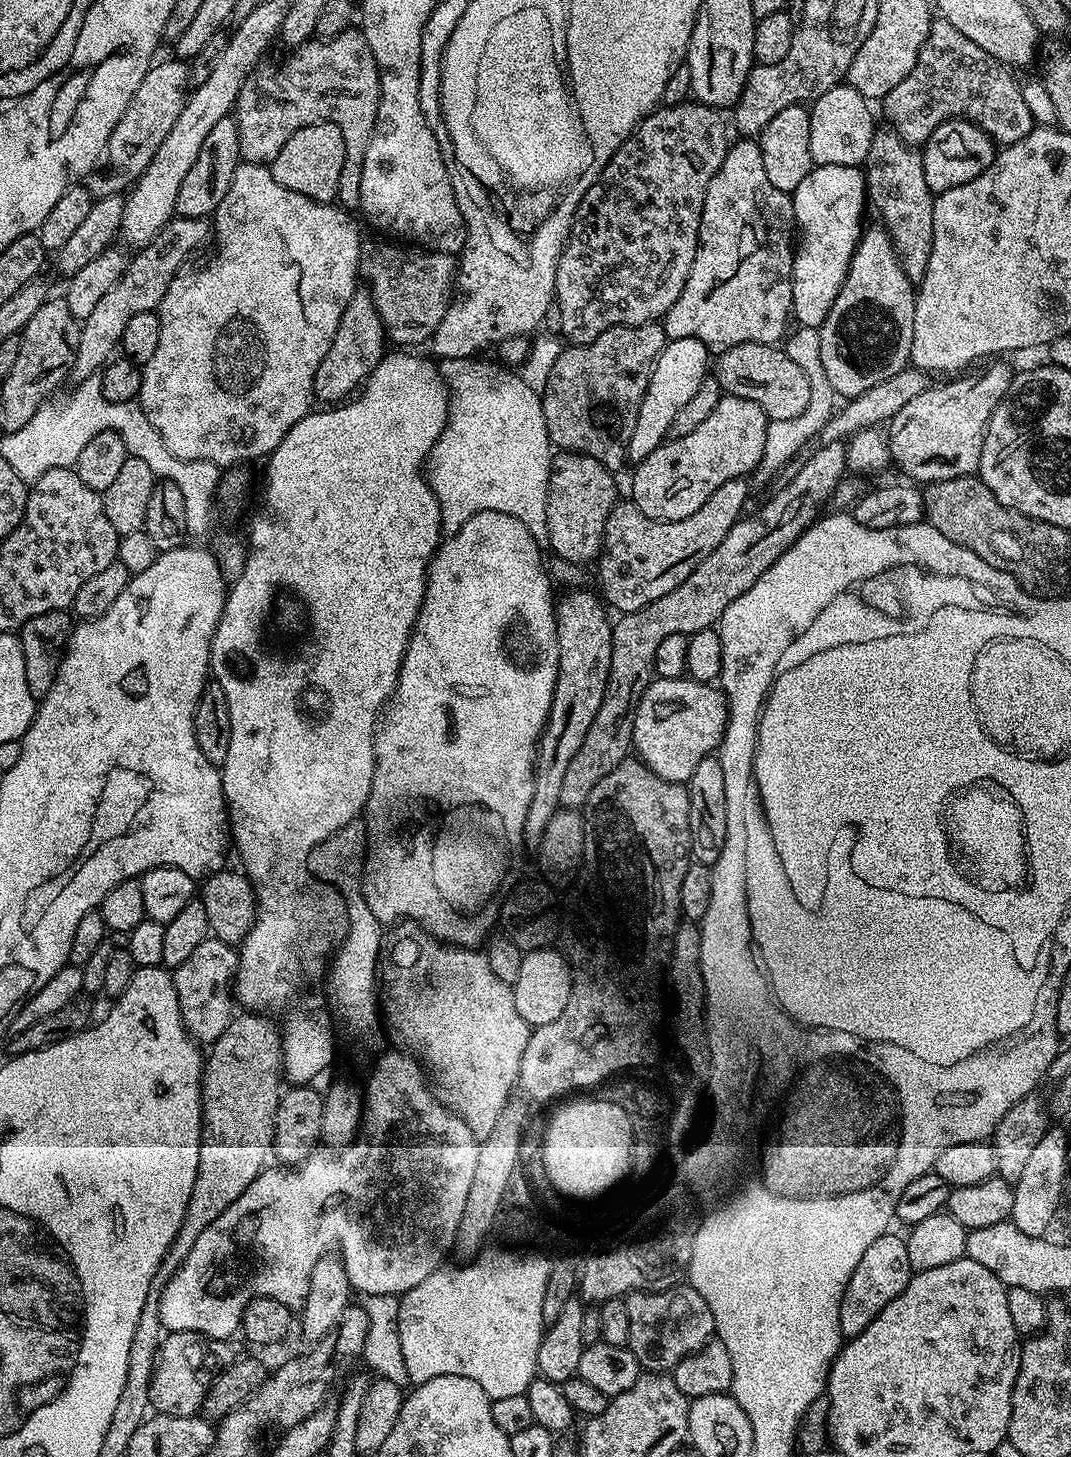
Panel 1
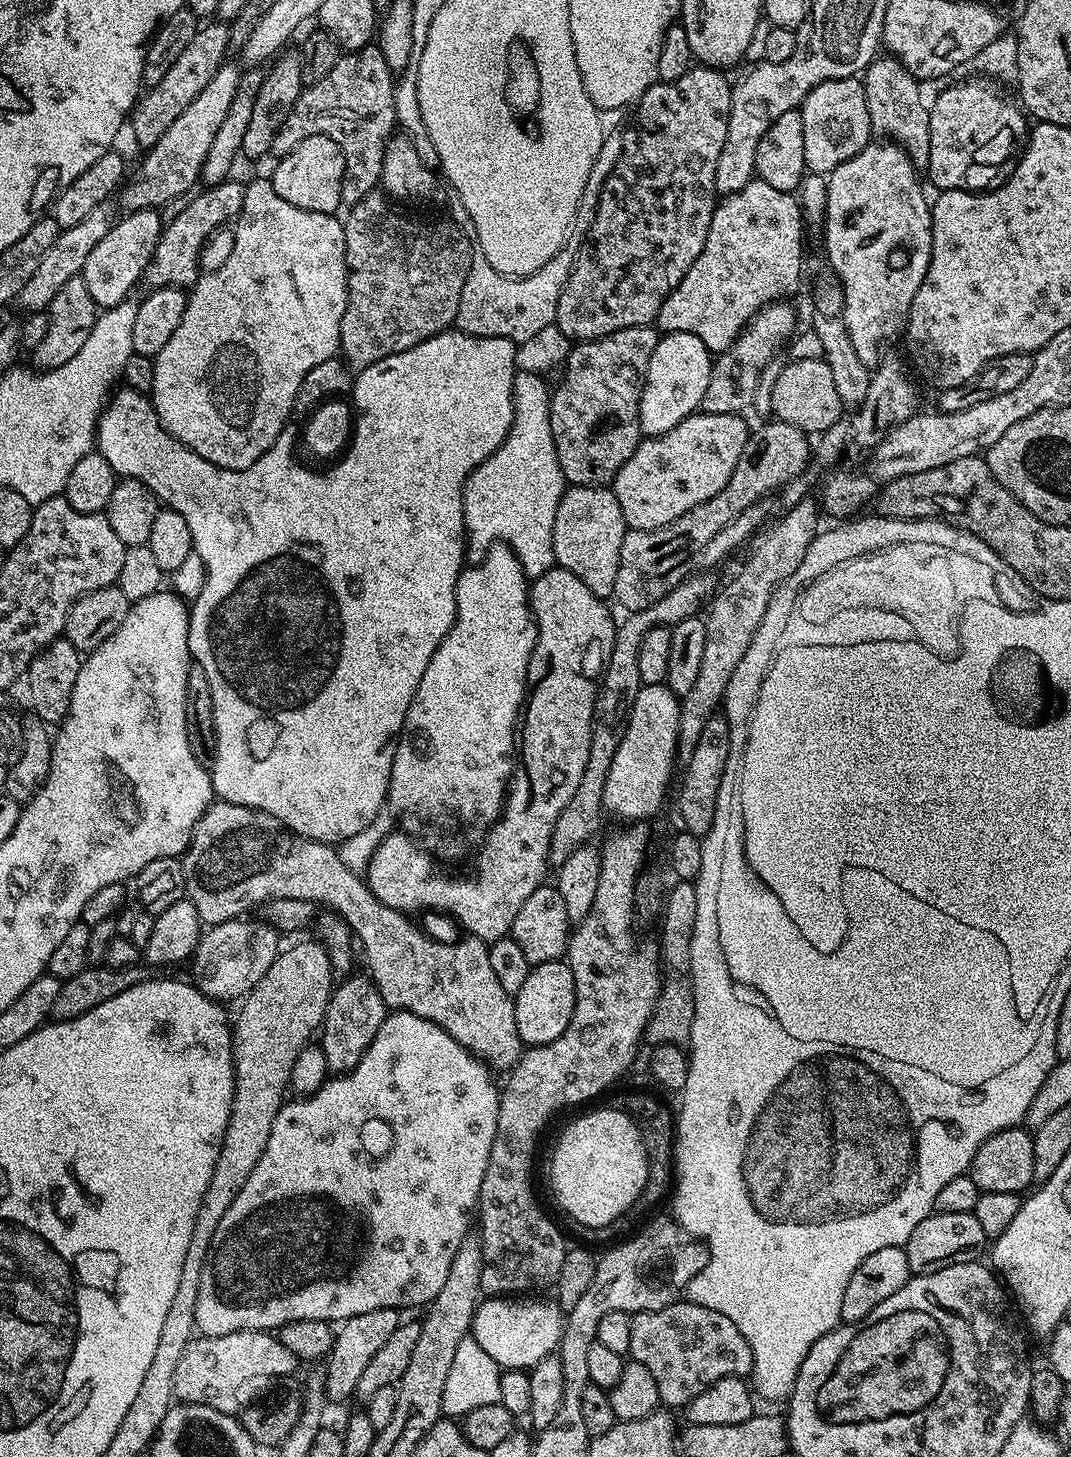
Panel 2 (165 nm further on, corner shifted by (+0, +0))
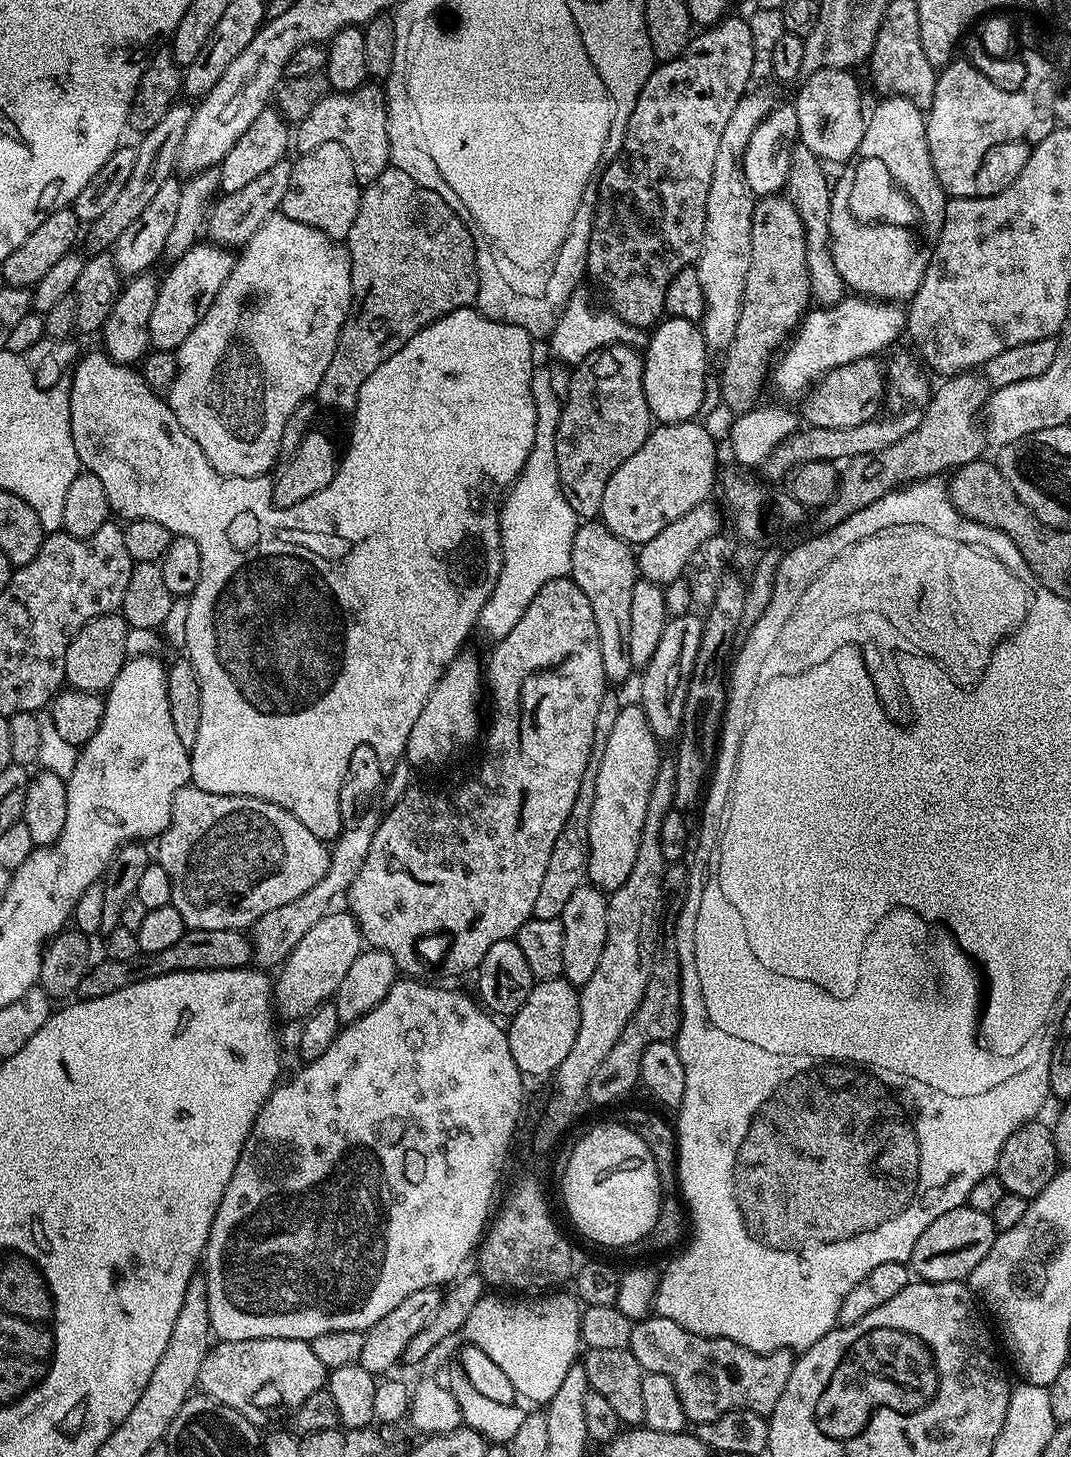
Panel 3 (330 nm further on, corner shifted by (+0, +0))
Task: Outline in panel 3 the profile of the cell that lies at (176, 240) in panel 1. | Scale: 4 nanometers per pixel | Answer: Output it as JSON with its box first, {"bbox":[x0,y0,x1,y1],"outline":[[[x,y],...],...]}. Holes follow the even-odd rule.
{"bbox":[206,158,293,250],"outline":[[[285,158],[274,162],[266,174],[258,174],[254,182],[242,186],[242,190],[223,193],[220,201],[211,205],[206,216],[206,236],[211,243],[223,246],[228,250],[239,249],[250,237],[270,218],[280,207],[282,198],[286,194],[286,186],[290,184],[293,161]]]}

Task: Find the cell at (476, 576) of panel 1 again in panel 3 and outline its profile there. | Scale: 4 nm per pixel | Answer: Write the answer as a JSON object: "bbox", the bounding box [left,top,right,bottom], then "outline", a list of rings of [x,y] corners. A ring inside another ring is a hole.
{"bbox":[406,654,482,769],"outline":[[[461,654],[456,657],[456,660],[452,663],[449,668],[444,670],[442,678],[438,682],[438,686],[434,690],[434,694],[430,694],[430,698],[426,698],[426,706],[422,706],[422,714],[418,714],[418,722],[414,722],[414,730],[410,730],[410,738],[408,739],[408,750],[406,753],[407,760],[413,764],[417,769],[424,768],[427,764],[440,764],[443,762],[447,756],[452,756],[455,752],[460,752],[463,750],[467,744],[477,743],[478,737],[482,732],[482,720],[480,724],[480,688],[482,692],[482,664],[475,660],[472,656],[467,656],[467,654]]]}

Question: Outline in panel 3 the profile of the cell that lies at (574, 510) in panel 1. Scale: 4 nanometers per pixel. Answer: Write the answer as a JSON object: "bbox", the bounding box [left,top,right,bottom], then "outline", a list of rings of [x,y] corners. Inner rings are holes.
{"bbox":[570,522,638,685],"outline":[[[584,522],[577,527],[574,534],[574,546],[570,550],[570,566],[572,567],[570,579],[580,587],[582,594],[586,594],[586,598],[590,598],[590,610],[594,610],[594,626],[598,626],[598,650],[602,650],[602,670],[604,671],[605,681],[609,685],[620,684],[628,675],[633,675],[634,672],[632,663],[630,662],[628,643],[626,643],[630,635],[630,598],[634,594],[634,586],[638,579],[638,569],[633,549],[622,538],[615,536],[603,522]]]}

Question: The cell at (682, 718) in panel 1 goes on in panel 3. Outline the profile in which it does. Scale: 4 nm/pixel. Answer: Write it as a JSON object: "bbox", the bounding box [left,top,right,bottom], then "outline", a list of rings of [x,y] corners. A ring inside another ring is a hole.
{"bbox":[586,703,661,894],"outline":[[[625,703],[610,729],[610,738],[606,738],[606,751],[594,786],[594,806],[590,810],[586,880],[605,894],[618,890],[634,867],[642,826],[646,822],[646,805],[650,803],[650,790],[654,790],[654,778],[660,769],[660,748],[661,741],[650,730],[650,722],[646,722],[639,703]]]}

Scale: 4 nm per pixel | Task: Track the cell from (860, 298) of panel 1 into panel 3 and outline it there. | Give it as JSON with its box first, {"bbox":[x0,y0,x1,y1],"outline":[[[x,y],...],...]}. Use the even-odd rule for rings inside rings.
{"bbox":[830,96,948,302],"outline":[[[884,96],[876,105],[871,105],[866,116],[862,142],[858,150],[852,155],[852,159],[843,165],[840,177],[835,177],[830,202],[830,238],[832,239],[832,253],[834,254],[834,266],[838,266],[838,274],[842,274],[845,285],[853,293],[865,298],[871,298],[881,302],[907,302],[918,290],[922,282],[922,274],[926,270],[928,260],[932,257],[932,246],[935,244],[938,234],[942,230],[942,222],[946,214],[948,200],[943,186],[938,182],[934,174],[934,162],[930,162],[930,146],[928,145],[928,125],[925,113],[914,102],[910,102],[901,96]]]}

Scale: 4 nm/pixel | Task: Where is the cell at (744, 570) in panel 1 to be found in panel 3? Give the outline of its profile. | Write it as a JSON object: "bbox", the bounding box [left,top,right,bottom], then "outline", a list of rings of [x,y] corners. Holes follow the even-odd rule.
{"bbox":[533,694,622,920],"outline":[[[605,694],[602,698],[598,718],[594,721],[594,746],[590,746],[590,758],[582,774],[582,786],[578,786],[578,798],[574,798],[574,806],[566,818],[566,826],[562,826],[562,834],[558,834],[558,842],[554,842],[554,850],[550,854],[550,862],[546,865],[542,886],[538,889],[538,898],[534,901],[533,916],[559,920],[574,890],[578,890],[578,886],[585,883],[588,874],[590,810],[594,806],[594,786],[598,782],[598,766],[602,766],[602,754],[606,751],[606,738],[610,738],[610,729],[614,726],[614,721],[618,719],[621,707],[622,700],[612,694]]]}

